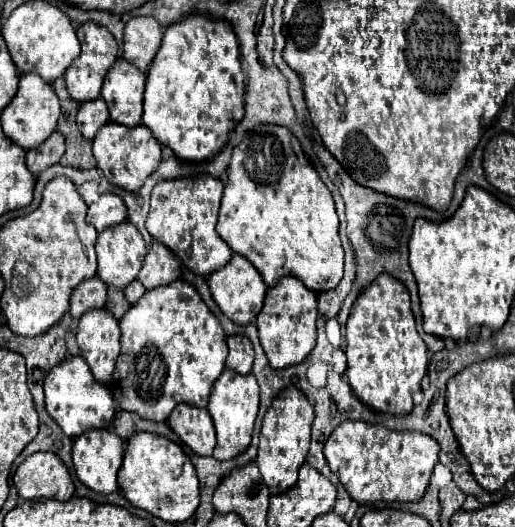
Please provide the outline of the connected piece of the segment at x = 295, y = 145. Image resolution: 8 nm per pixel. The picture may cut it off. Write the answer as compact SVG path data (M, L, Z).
M259 125L235 147L227 169L227 185L221 201L217 233L235 251L245 255L273 287L281 277L293 275L311 291L327 291L339 285L343 277L343 247L337 235L339 219L331 191L307 161L295 135L281 125Z

